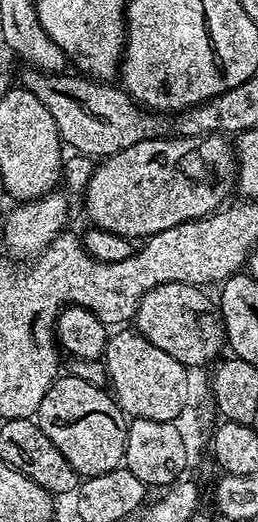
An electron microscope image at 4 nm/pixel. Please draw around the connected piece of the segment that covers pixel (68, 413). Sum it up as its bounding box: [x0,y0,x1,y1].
[37,373,129,477]

